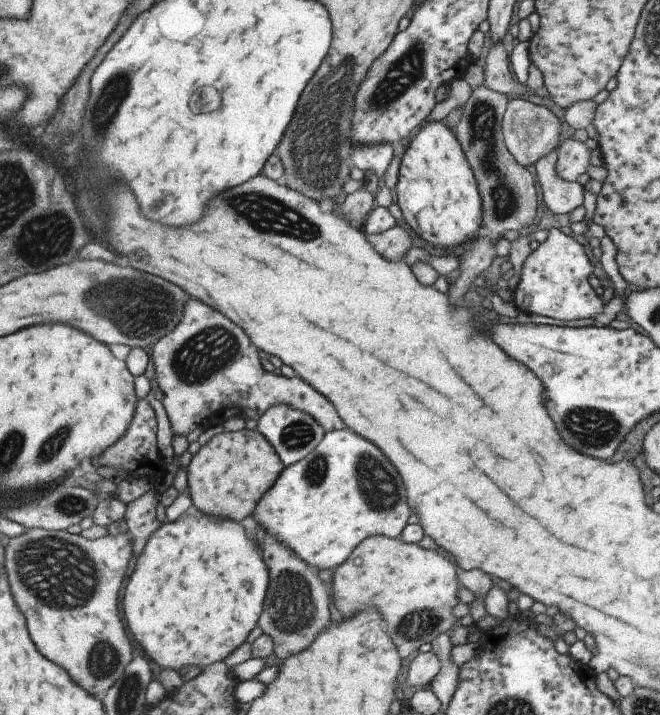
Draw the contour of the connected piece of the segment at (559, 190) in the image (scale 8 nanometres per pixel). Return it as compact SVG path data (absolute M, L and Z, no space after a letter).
M551 149L533 164L541 200L548 210L555 214L567 214L581 205L583 189L579 183L566 183L554 171L556 151Z

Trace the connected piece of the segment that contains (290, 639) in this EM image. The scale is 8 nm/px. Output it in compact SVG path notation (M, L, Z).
M269 537L261 546L263 564L267 564L269 582L256 626L273 641L275 656L286 659L305 650L315 636L329 624L329 590L316 572L299 560L284 544Z

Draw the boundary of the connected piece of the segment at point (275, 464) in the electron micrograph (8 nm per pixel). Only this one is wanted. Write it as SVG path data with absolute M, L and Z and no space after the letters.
M243 428L240 431L216 434L200 446L186 466L186 490L191 498L191 509L199 510L207 516L219 516L239 522L251 514L260 496L275 482L283 467L274 448L256 430Z

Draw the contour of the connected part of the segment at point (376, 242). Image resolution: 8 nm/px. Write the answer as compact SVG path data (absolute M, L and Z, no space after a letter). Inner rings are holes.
M395 226L389 230L368 237L370 245L386 261L399 261L411 247L411 240L405 230Z

